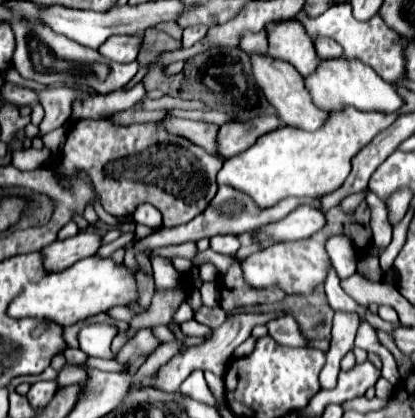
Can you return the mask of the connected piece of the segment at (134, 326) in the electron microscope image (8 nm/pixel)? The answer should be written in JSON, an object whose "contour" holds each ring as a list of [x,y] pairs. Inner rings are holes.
{"contour":[[[185,275],[181,291],[165,291],[165,295],[161,295],[161,291],[157,291],[153,301],[151,301],[149,311],[145,311],[139,317],[133,317],[131,323],[129,323],[129,329],[119,333],[113,339],[113,345],[111,345],[113,357],[117,357],[117,353],[127,345],[127,341],[133,339],[137,335],[137,331],[141,331],[145,325],[147,327],[151,327],[151,325],[169,325],[171,315],[173,315],[173,307],[177,307],[177,303],[181,303],[181,299],[185,299],[187,289],[189,289],[189,281],[187,281],[187,275]]]}

